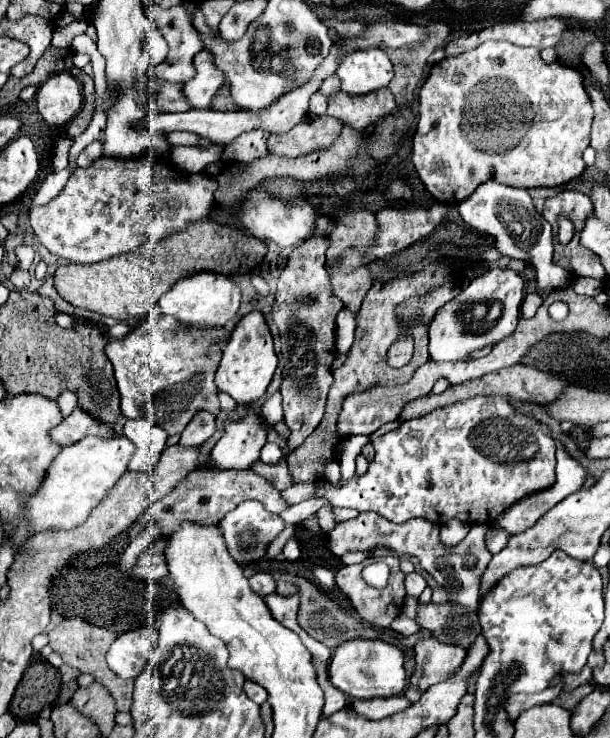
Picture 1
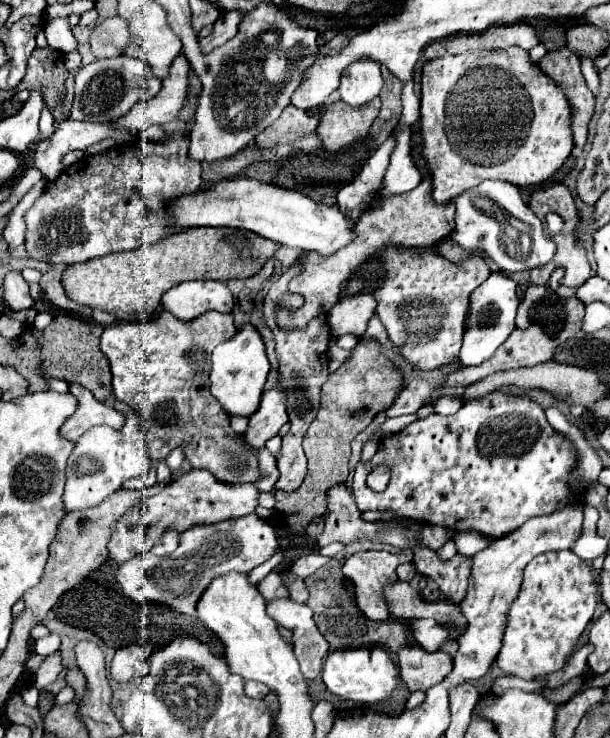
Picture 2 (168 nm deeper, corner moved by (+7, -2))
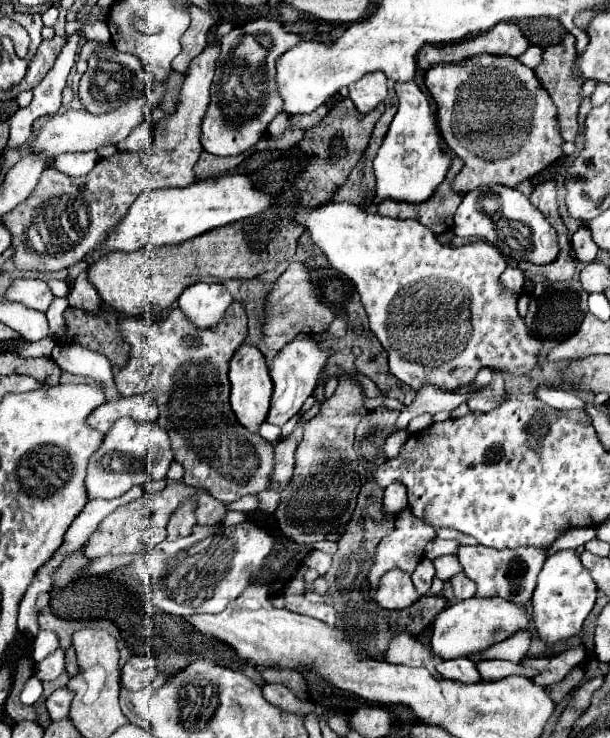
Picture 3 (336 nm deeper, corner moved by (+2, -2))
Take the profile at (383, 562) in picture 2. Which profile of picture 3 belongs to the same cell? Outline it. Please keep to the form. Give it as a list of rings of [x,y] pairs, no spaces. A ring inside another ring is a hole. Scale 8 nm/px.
[[[403,508],[401,514],[395,518],[395,530],[381,540],[377,546],[377,558],[375,564],[369,572],[369,582],[371,582],[371,596],[375,594],[379,578],[393,570],[399,568],[403,572],[413,572],[417,562],[423,558],[423,548],[429,540],[437,536],[435,528],[417,520],[409,508]]]

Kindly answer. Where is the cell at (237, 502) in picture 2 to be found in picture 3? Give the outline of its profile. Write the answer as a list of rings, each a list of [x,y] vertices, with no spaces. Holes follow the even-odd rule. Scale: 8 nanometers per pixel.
[[[177,482],[177,484],[169,484],[163,492],[159,494],[149,494],[143,492],[143,496],[135,502],[129,502],[125,506],[119,506],[115,512],[111,512],[107,518],[101,520],[99,528],[89,536],[89,540],[85,542],[85,550],[83,554],[87,558],[97,558],[97,556],[117,556],[117,554],[133,554],[133,552],[141,552],[145,548],[153,548],[159,542],[165,540],[165,526],[173,514],[173,510],[181,504],[183,498],[197,498],[199,500],[199,508],[195,512],[197,516],[197,524],[201,526],[213,526],[219,524],[223,514],[227,512],[227,506],[219,500],[215,500],[207,490],[199,490],[199,488],[187,488],[185,484]]]

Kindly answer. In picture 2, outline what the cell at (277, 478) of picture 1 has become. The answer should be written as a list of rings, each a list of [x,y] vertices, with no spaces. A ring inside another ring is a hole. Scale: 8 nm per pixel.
[[[164,310],[156,318],[146,322],[116,322],[104,328],[100,350],[106,354],[110,362],[112,388],[116,400],[134,408],[134,412],[142,420],[142,430],[152,460],[164,460],[172,448],[184,446],[186,460],[192,464],[192,468],[206,468],[222,482],[234,482],[234,484],[252,482],[260,492],[272,492],[274,484],[278,482],[278,468],[274,456],[266,448],[256,452],[250,446],[242,444],[242,438],[230,428],[228,414],[208,390],[212,352],[218,344],[230,340],[234,334],[236,334],[236,326],[232,314],[206,312],[196,320],[182,322]]]

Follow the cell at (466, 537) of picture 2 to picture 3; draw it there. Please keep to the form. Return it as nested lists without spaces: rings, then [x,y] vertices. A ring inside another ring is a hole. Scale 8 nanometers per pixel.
[[[435,538],[425,546],[425,558],[435,560],[441,554],[455,554],[457,546],[459,546],[459,542],[455,542],[455,540],[439,540],[439,538]]]

